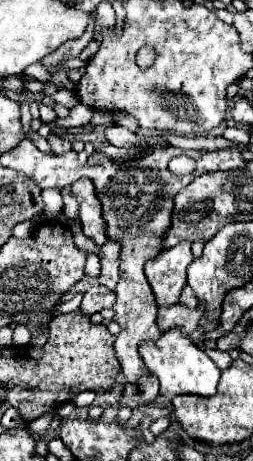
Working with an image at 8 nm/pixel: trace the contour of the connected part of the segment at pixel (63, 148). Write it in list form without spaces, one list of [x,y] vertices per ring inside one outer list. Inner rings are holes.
[[[50,134],[48,144],[52,146],[54,154],[64,154],[64,152],[70,152],[70,150],[72,150],[72,144],[70,144],[68,140],[64,140],[64,138],[60,138],[60,136],[56,136],[56,134]]]

